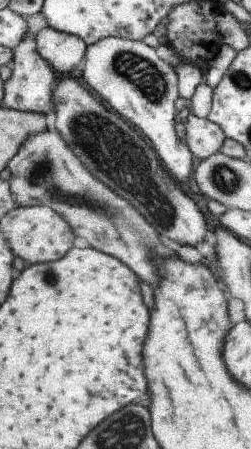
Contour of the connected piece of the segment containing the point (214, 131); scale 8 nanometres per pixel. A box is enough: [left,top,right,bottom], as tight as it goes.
[183,113,225,159]

